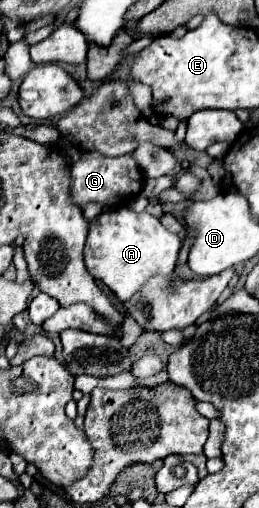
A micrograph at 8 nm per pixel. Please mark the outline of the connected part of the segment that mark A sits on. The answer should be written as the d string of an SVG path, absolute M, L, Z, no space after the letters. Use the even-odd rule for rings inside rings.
M128 206L104 210L88 222L88 238L84 246L84 262L88 272L102 280L122 302L138 292L154 274L170 276L176 266L182 242L168 232L150 212L134 212Z

